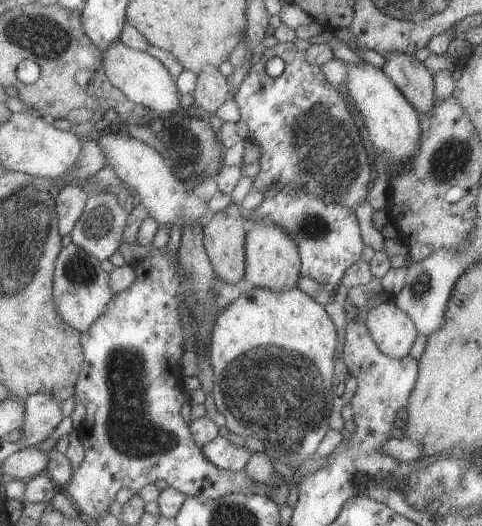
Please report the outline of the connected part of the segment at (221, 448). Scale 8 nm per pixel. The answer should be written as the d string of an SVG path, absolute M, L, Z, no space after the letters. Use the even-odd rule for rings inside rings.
M219 434L210 443L204 443L201 450L212 465L233 472L244 470L251 456L248 447L238 447Z

